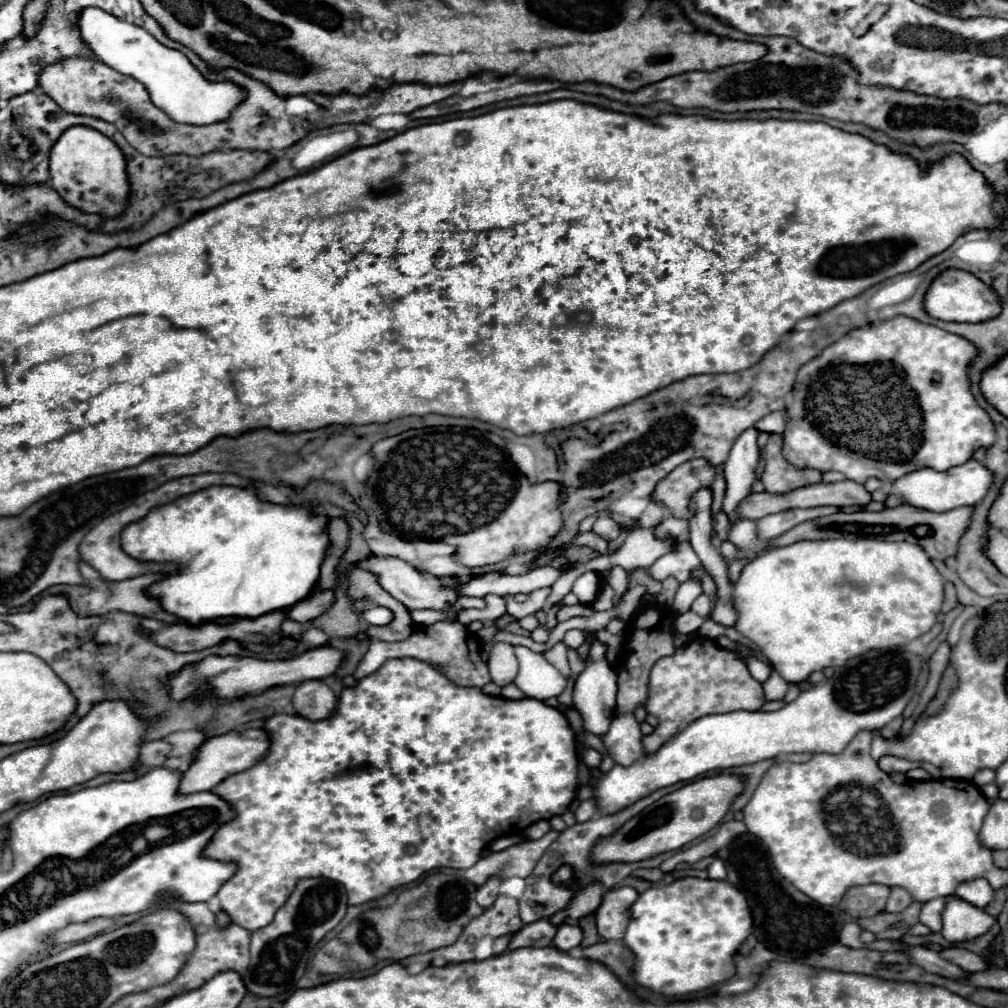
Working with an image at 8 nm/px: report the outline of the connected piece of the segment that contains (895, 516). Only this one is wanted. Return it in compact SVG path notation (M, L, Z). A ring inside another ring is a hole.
M899 506L899 508L887 508L881 512L837 512L831 516L823 516L811 522L803 522L789 532L781 534L779 538L771 540L773 546L787 546L797 540L823 540L823 538L875 538L875 540L887 540L887 542L909 542L925 548L927 556L931 560L945 560L957 552L957 542L961 534L967 530L971 522L971 506L955 508L949 512L927 512L917 510L911 506Z

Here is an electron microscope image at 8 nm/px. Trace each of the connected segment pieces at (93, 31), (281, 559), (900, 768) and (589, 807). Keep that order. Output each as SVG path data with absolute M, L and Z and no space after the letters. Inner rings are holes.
M87 6L77 14L77 28L85 46L113 70L139 80L151 94L155 106L165 110L175 122L213 124L225 120L229 112L245 98L245 92L231 82L207 82L197 68L177 50L159 44L147 30L101 8Z
M211 486L207 490L199 490L195 494L189 494L189 496L181 496L177 500L173 500L171 504L165 504L165 506L159 506L159 508L153 508L143 520L139 522L133 522L129 524L123 532L121 532L121 546L123 550L137 558L137 560L147 560L147 562L159 562L159 564L179 564L181 570L179 574L171 574L167 578L163 578L161 582L153 584L149 588L149 592L161 600L161 606L175 614L175 616L181 616L185 618L189 624L199 624L199 622L205 622L205 620L213 620L213 618L219 618L219 616L237 616L237 618L257 618L261 614L267 614L267 612L273 612L273 610L289 610L293 604L297 604L299 600L303 600L305 596L311 594L311 590L315 588L315 582L319 578L319 566L325 558L325 550L329 546L329 538L327 534L323 532L327 526L327 518L323 516L309 516L303 508L299 506L279 506L279 504L269 504L269 502L261 502L257 496L255 496L255 490L253 488L233 488L233 486Z
M891 754L881 756L881 760L879 760L879 768L883 772L907 772L915 766L917 766L917 762L911 762L911 760L899 758L899 756L891 756Z
M593 796L590 799L581 802L574 815L578 823L583 823L588 821L596 812L596 799Z

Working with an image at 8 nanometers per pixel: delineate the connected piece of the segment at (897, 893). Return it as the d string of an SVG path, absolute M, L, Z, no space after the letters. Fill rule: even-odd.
M893 886L891 894L889 894L889 900L887 900L887 906L885 906L885 912L895 912L895 914L903 912L911 902L913 902L913 898L909 896L909 892L905 888Z

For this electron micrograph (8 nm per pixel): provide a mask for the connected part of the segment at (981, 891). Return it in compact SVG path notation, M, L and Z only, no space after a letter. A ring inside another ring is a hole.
M979 878L979 880L971 880L971 882L963 882L955 896L961 896L961 900L969 900L969 904L977 906L977 908L987 908L993 902L993 888L989 886L987 880Z

